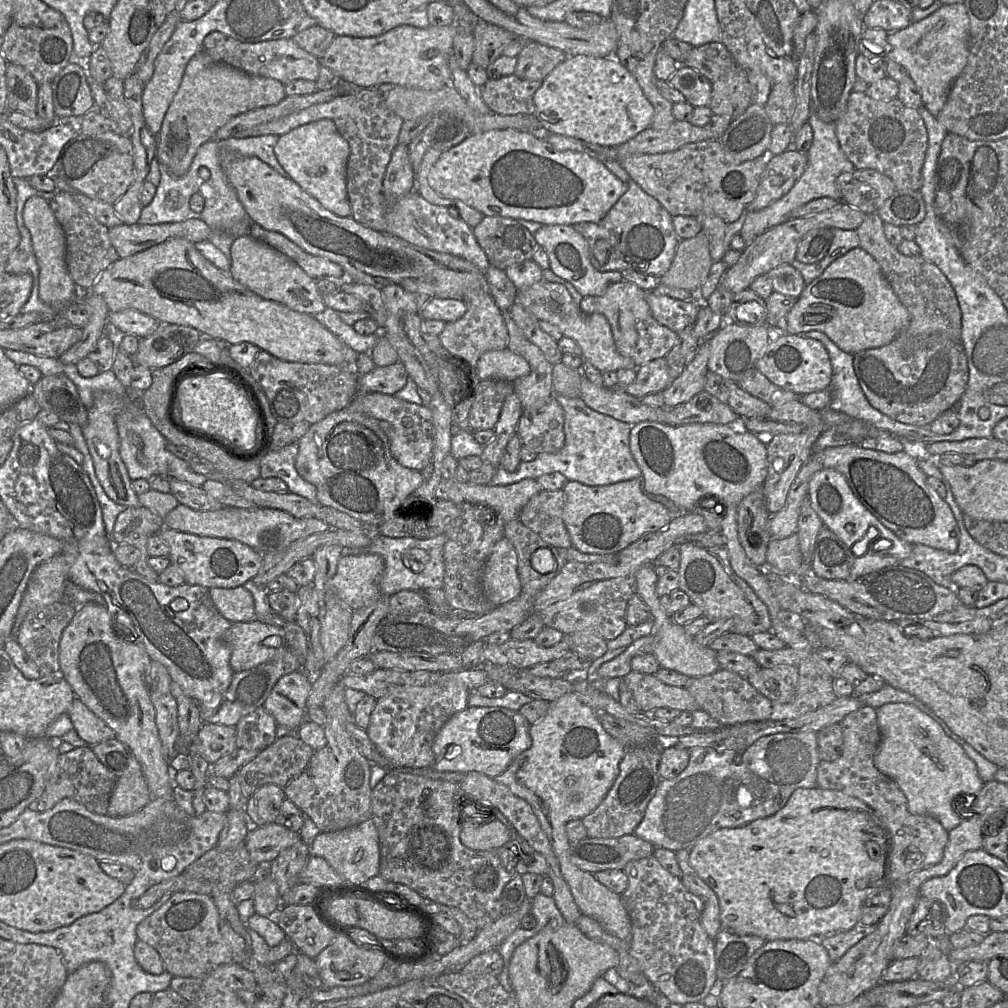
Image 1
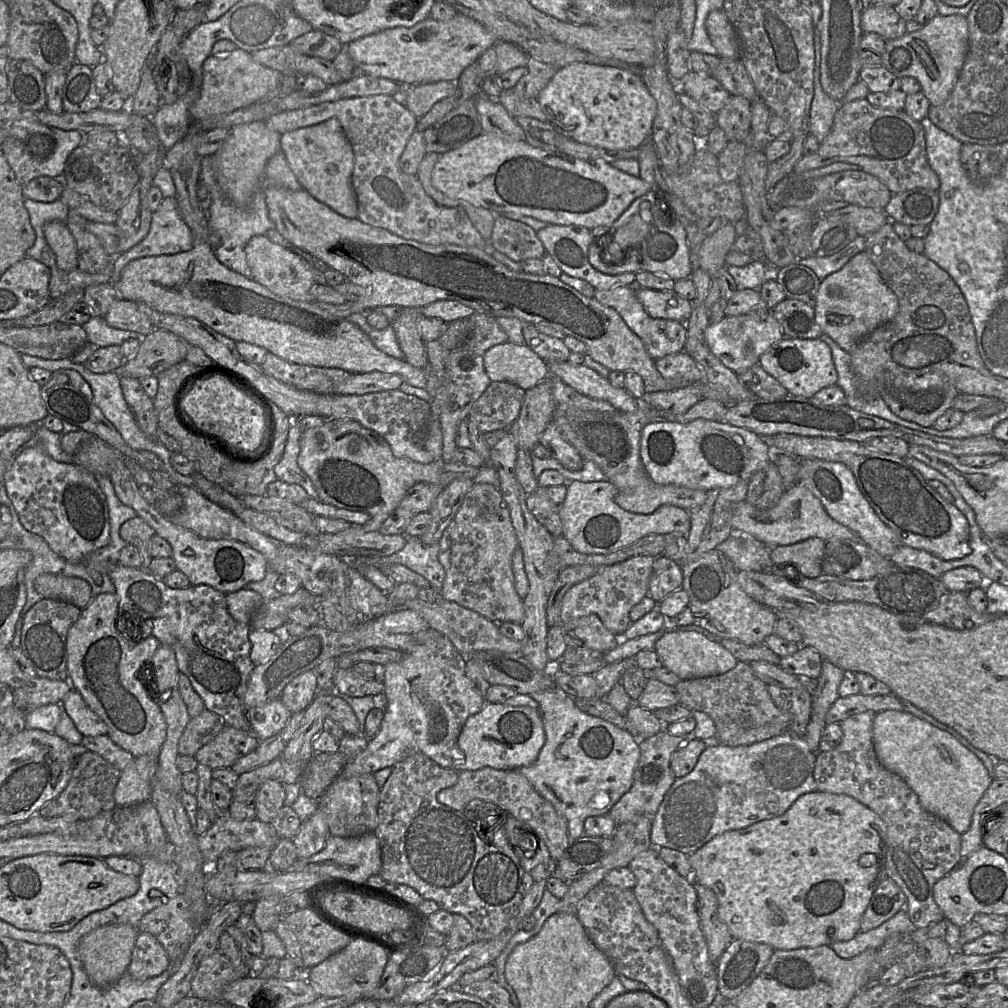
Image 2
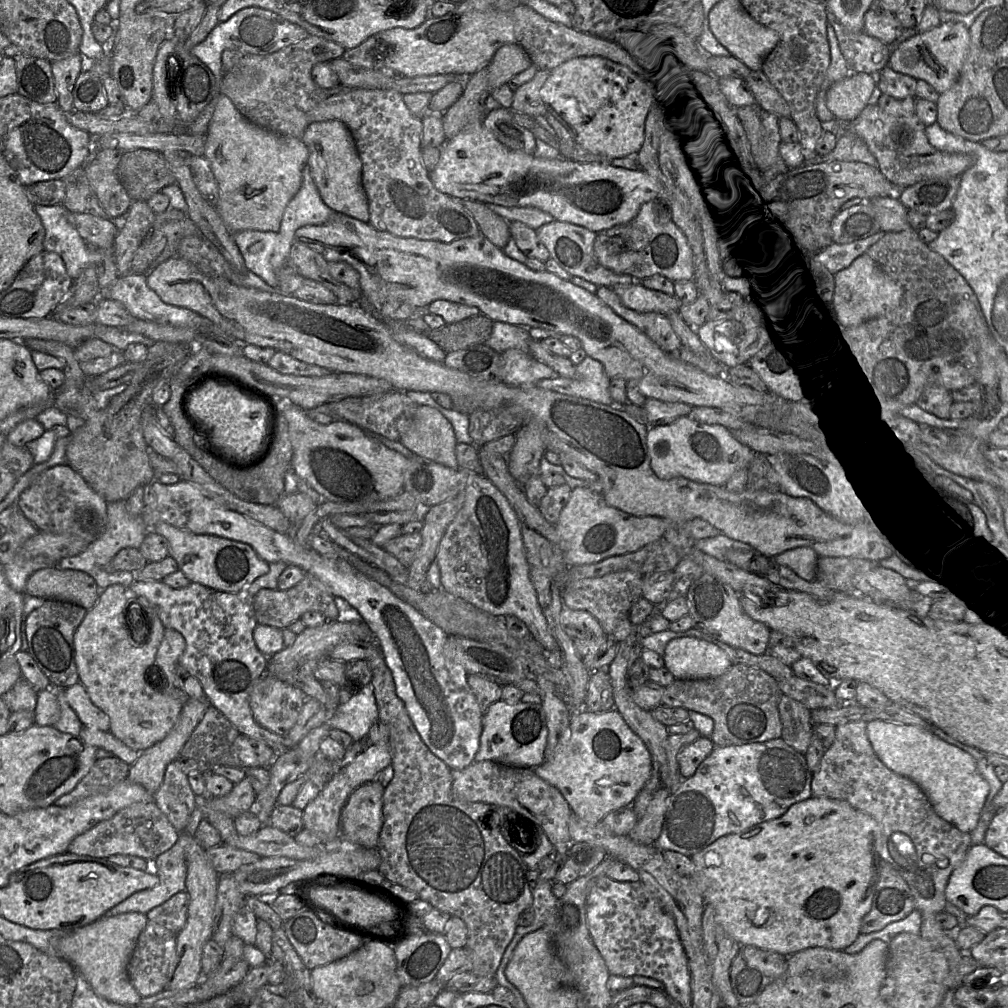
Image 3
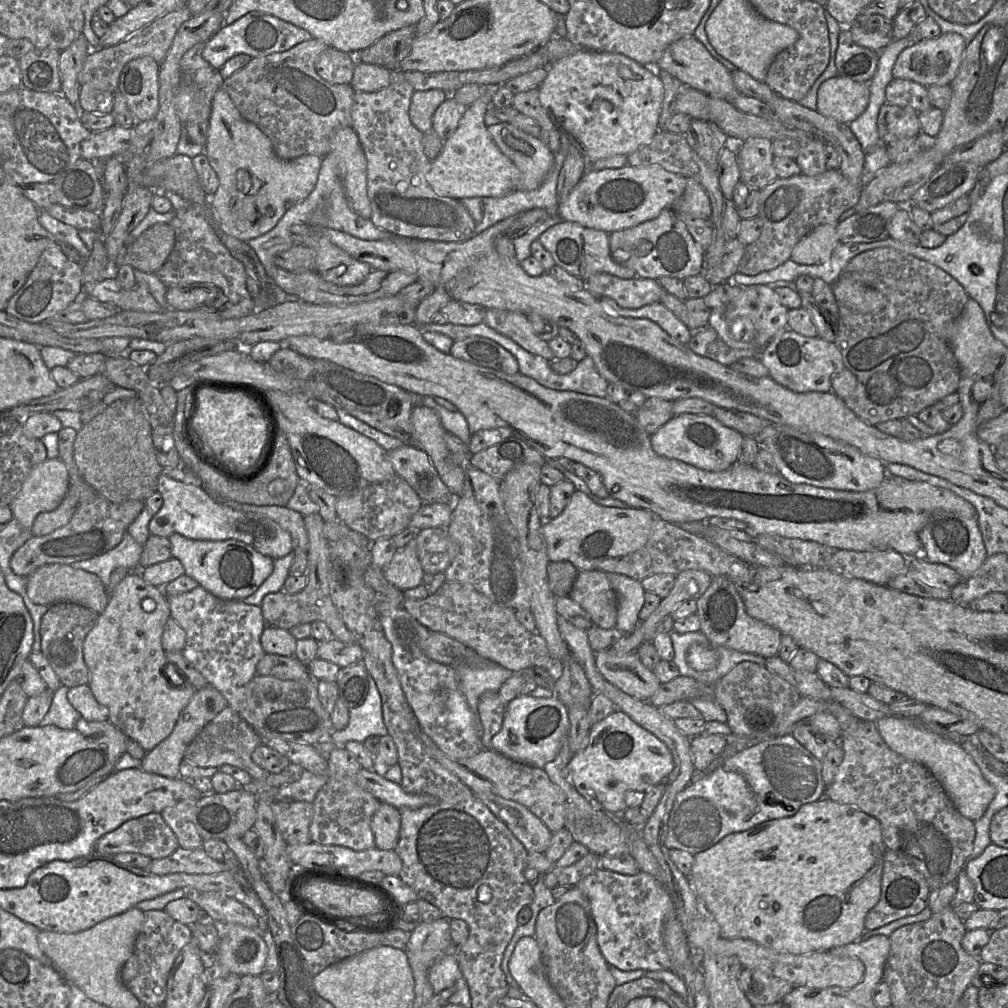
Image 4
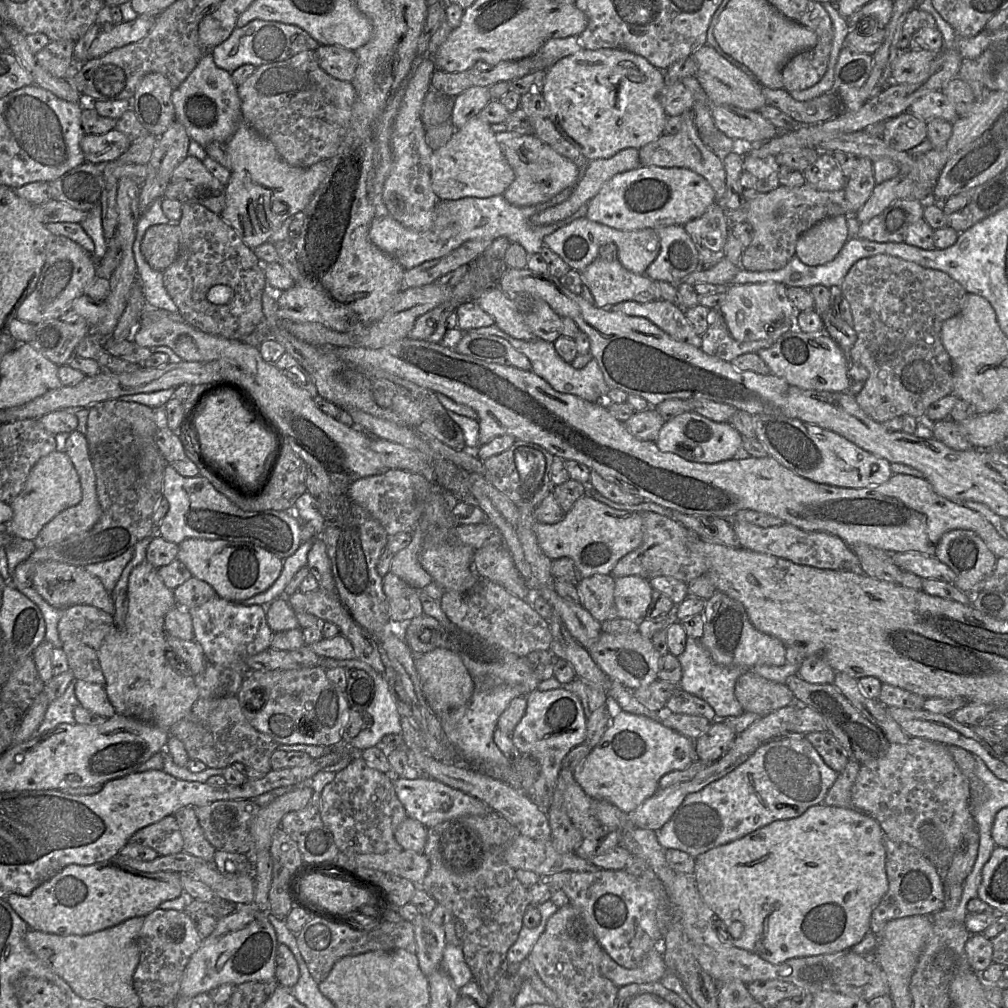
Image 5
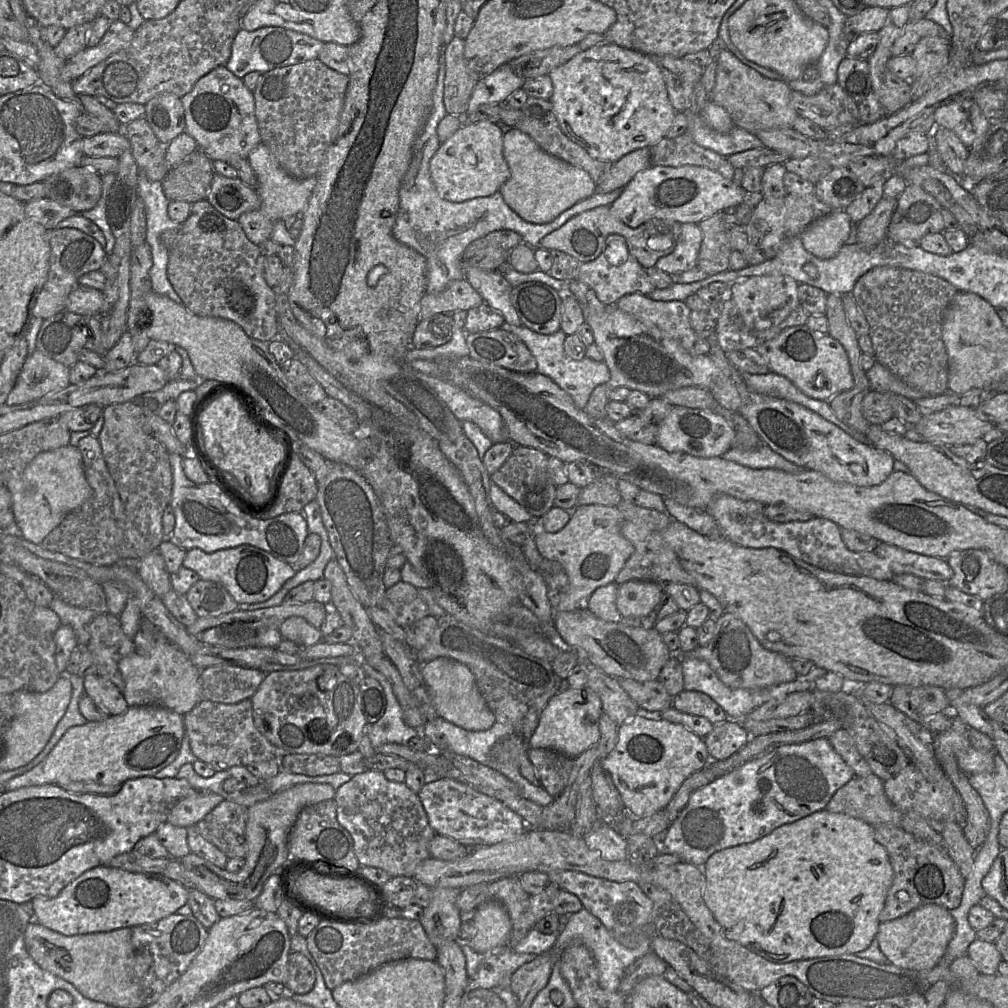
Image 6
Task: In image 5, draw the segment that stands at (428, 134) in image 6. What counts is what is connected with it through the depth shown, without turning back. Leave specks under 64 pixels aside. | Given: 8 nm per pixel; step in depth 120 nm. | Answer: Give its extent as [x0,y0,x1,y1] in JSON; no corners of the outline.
[369,187,587,270]

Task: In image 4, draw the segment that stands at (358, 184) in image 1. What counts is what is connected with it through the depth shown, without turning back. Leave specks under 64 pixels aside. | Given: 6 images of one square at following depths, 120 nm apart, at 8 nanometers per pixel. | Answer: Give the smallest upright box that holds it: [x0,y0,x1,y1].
[351,81,475,242]

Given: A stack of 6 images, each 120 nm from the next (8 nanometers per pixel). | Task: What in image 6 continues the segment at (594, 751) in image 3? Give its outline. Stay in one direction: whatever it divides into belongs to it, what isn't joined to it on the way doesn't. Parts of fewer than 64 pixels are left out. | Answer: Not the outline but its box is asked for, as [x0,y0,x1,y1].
[601,715,711,818]

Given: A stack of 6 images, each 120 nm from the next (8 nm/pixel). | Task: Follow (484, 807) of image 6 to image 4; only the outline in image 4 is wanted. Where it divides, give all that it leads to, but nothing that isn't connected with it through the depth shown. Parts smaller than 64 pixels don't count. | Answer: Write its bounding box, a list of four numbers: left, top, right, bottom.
[356,768,439,809]

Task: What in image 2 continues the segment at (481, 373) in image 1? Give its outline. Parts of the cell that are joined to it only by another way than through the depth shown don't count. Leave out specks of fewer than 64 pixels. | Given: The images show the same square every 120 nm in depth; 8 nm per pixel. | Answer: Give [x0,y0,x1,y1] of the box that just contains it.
[484,344,548,391]

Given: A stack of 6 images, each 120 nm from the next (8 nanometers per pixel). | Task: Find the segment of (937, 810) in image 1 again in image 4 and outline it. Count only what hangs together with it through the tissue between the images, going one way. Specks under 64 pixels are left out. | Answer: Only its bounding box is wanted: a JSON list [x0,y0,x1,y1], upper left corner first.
[876,716,996,822]

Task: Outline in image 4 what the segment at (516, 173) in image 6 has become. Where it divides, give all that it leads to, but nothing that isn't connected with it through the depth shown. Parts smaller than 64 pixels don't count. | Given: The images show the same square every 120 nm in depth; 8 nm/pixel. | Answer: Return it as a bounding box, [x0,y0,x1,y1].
[487,122,555,189]

